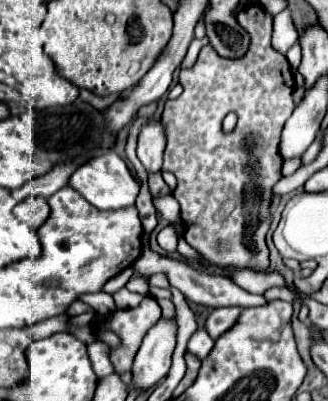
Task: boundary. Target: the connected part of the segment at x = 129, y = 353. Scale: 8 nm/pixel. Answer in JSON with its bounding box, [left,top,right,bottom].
[107,297,161,373]

